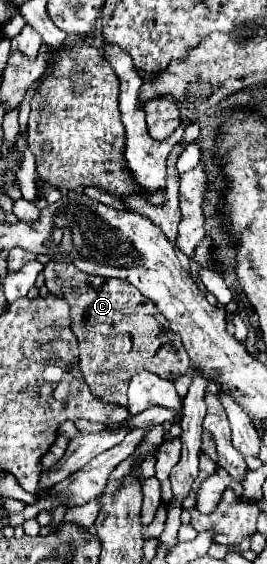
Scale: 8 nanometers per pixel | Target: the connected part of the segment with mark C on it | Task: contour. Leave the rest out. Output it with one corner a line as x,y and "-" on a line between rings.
50,261
44,267
44,277
46,277
48,291
56,291
70,303
72,331
80,345
82,375
90,387
92,395
96,395
104,403
128,407
128,397
126,397
128,383
130,383
132,375
136,375
144,369
152,371
160,377
166,377
170,381
174,381
176,377
184,375
190,369
190,357
184,351
182,339
174,331
168,329
168,321
164,319
164,315
160,315
158,307
150,299
140,295
140,291
136,291
132,285
122,283
120,279
100,279
100,277
84,275
82,271
76,271
76,267
68,265
68,263
58,263
58,261

